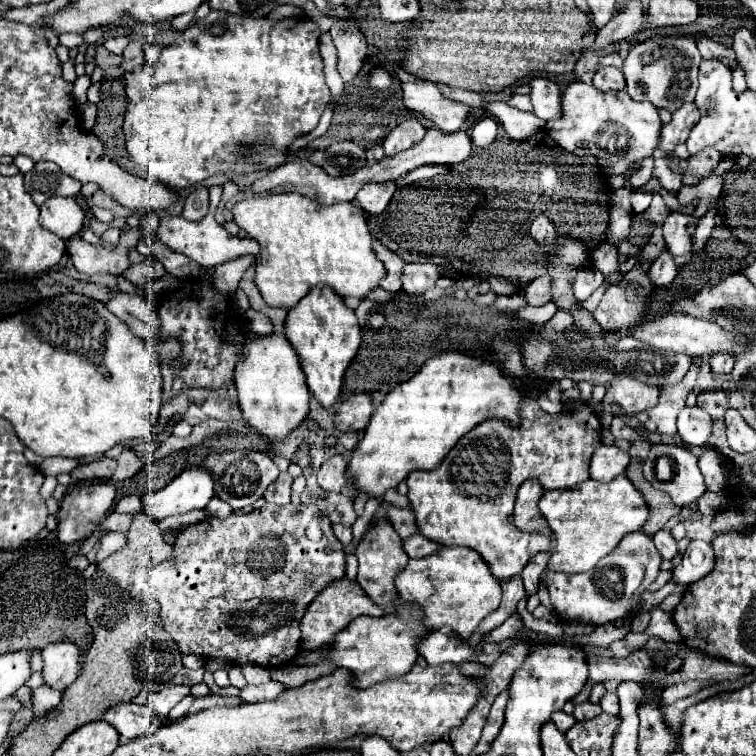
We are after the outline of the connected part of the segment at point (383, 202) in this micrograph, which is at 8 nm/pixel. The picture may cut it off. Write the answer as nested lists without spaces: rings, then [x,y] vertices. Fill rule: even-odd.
[[[386,182],[366,184],[366,188],[362,188],[358,192],[356,202],[362,206],[362,210],[368,216],[380,216],[386,210],[386,206],[388,206],[394,190],[396,190],[394,182],[390,182],[390,184],[386,184]]]

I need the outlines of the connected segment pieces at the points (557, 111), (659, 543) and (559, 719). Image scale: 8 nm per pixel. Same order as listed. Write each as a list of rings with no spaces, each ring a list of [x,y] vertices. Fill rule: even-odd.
[[[534,78],[530,82],[530,98],[534,104],[534,114],[542,120],[556,120],[562,116],[562,104],[560,104],[560,94],[562,90],[546,80],[546,78]]]
[[[660,530],[654,534],[654,544],[656,544],[656,550],[658,554],[664,558],[664,560],[672,560],[676,556],[676,540],[670,536],[670,532],[666,530]]]
[[[562,710],[560,712],[554,712],[552,714],[552,722],[556,724],[556,728],[560,730],[560,732],[566,732],[570,726],[574,726],[574,716],[570,716],[570,714],[564,714]]]

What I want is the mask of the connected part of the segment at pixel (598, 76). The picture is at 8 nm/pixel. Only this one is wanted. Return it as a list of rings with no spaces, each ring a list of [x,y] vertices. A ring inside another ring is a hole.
[[[598,68],[598,72],[594,74],[594,86],[602,92],[608,90],[624,90],[626,82],[622,80],[622,72],[618,68]]]

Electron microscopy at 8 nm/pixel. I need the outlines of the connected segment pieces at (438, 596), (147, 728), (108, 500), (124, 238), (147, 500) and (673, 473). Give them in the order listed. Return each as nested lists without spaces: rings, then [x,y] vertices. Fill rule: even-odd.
[[[462,546],[440,548],[428,558],[408,560],[406,568],[398,572],[394,584],[402,602],[418,604],[422,608],[422,622],[426,628],[436,630],[440,626],[448,626],[454,636],[464,640],[494,608],[498,608],[498,600],[502,596],[500,582],[490,576],[490,570],[482,564],[478,552]]]
[[[118,704],[104,714],[104,720],[120,732],[124,742],[150,736],[162,726],[162,720],[154,714],[154,710],[140,704]]]
[[[88,482],[88,484],[76,484],[68,490],[60,504],[58,512],[58,540],[64,544],[72,544],[78,540],[88,540],[96,534],[110,534],[110,532],[126,532],[130,528],[130,516],[116,516],[112,512],[112,502],[116,496],[116,488],[112,484],[104,482]],[[110,512],[110,514],[106,514]]]
[[[128,228],[126,232],[122,232],[120,242],[112,250],[100,244],[88,244],[82,238],[72,238],[66,250],[68,256],[72,258],[74,268],[86,276],[94,276],[94,274],[120,276],[130,266],[128,252],[138,246],[140,236],[142,236],[142,228]]]
[[[188,468],[168,486],[142,498],[144,512],[160,522],[172,514],[204,510],[214,496],[214,478],[202,468]]]
[[[652,444],[650,454],[648,454],[646,462],[642,464],[642,472],[644,472],[644,478],[654,488],[670,494],[670,498],[678,506],[688,506],[690,502],[698,500],[706,492],[704,478],[698,468],[698,458],[692,452],[688,452],[686,448],[676,446],[676,444]]]

